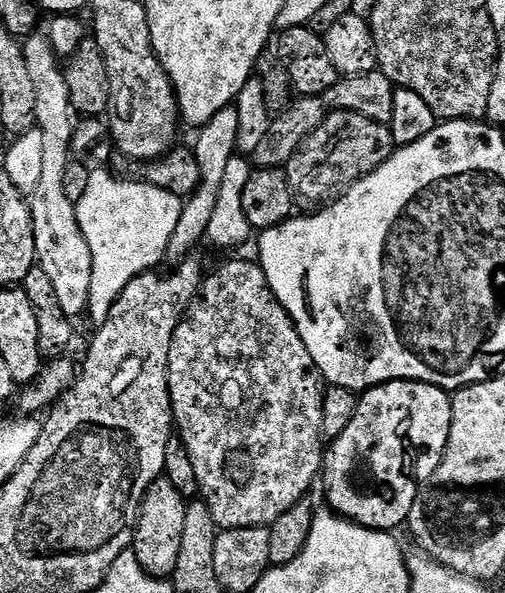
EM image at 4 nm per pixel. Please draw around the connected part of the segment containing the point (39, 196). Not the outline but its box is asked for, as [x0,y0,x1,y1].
[23,33,93,321]

